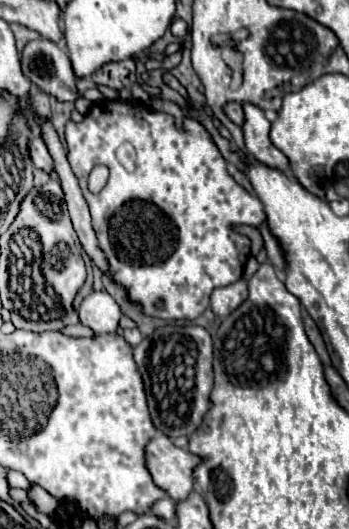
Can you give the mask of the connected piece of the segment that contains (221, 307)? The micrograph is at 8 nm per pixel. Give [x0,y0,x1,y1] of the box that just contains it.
[210,279,248,317]

